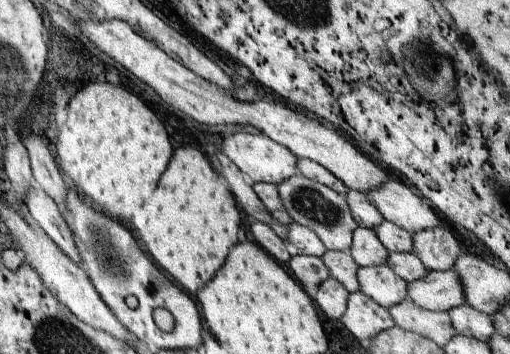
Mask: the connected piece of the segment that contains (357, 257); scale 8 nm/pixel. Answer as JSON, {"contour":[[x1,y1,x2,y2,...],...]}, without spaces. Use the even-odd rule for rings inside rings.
{"contour":[[359,227,352,233,350,255,358,266,378,266,387,264,388,255,386,247,380,243,374,229]]}

